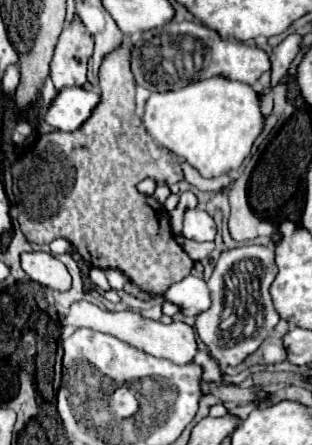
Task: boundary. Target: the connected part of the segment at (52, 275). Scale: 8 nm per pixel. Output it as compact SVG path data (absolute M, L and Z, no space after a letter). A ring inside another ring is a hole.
M24 252L22 254L22 268L34 282L38 282L46 288L66 292L72 286L72 276L68 274L66 266L52 254Z

